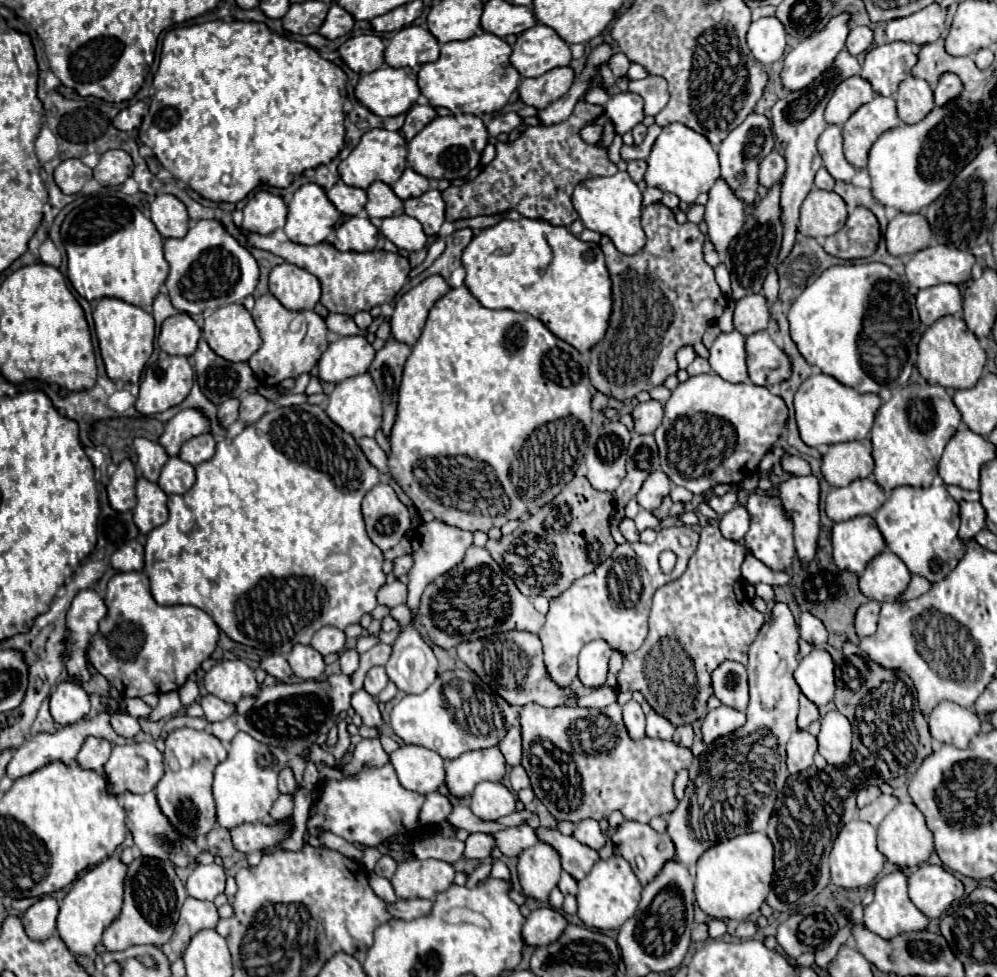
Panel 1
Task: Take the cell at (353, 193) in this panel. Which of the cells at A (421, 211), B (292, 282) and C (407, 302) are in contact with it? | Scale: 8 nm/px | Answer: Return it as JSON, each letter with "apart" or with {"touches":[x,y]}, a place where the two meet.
{"A":"apart","B":"apart","C":"apart"}

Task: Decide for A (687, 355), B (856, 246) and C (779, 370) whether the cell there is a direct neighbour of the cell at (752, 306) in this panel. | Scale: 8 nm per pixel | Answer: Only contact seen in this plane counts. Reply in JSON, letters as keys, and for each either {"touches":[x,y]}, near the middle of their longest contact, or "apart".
{"A":"apart","B":"apart","C":{"touches":[755,332]}}

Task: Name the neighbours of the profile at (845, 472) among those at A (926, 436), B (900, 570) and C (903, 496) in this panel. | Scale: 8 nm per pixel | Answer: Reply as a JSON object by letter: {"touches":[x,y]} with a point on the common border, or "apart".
{"A":{"touches":[871,455]},"B":"apart","C":"apart"}

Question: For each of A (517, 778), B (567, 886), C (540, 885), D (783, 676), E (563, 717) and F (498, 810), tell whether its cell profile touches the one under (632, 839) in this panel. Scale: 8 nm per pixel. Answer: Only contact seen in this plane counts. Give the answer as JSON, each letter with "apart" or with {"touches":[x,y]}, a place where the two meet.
{"A":"apart","B":"apart","C":"apart","D":{"touches":[673,845]},"E":{"touches":[636,821]},"F":"apart"}

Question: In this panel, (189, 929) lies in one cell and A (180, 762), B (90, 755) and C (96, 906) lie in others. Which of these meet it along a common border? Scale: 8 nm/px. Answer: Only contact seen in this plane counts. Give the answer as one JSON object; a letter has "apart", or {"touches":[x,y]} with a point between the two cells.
{"A":"apart","B":"apart","C":"apart"}

